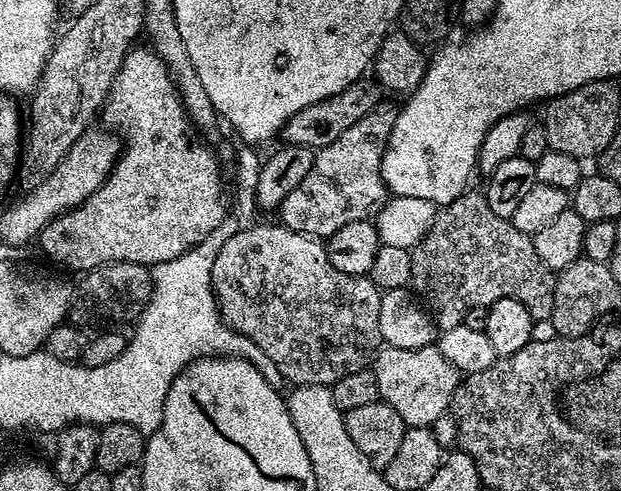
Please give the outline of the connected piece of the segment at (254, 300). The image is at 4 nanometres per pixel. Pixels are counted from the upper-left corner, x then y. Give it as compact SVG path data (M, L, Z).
M249 225L244 231L231 235L219 250L217 261L214 262L214 276L211 283L215 286L215 297L222 318L226 320L231 330L250 339L259 347L264 356L267 354L268 361L291 382L291 385L304 387L310 383L316 383L322 387L330 387L332 383L341 381L341 377L347 376L348 373L368 370L381 347L379 338L379 296L381 292L379 288L371 282L370 278L341 273L341 269L333 269L327 256L326 246L318 238L290 231L288 227L282 225L274 226L255 227L255 225Z

